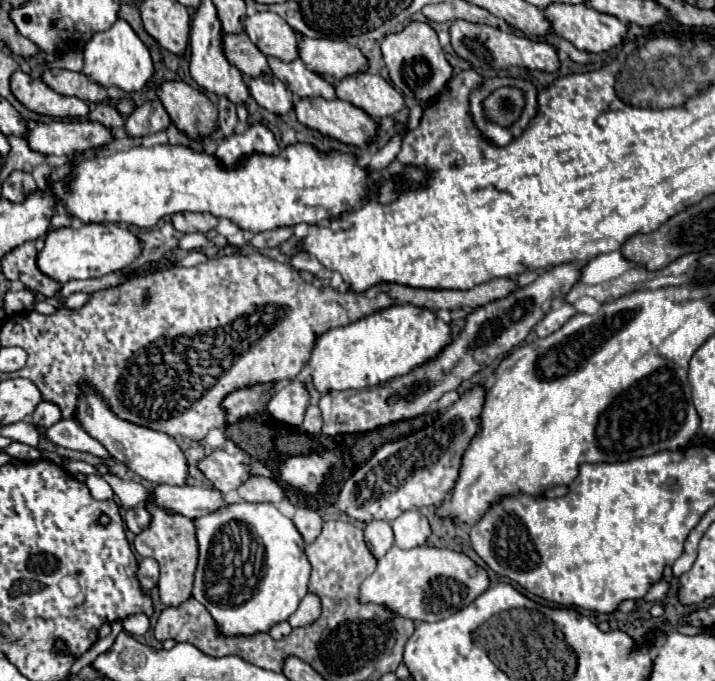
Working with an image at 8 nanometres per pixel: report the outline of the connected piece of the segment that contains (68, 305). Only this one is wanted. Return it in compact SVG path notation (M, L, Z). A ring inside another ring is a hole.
M70 294L68 298L62 298L62 308L66 310L78 310L88 302L88 294Z

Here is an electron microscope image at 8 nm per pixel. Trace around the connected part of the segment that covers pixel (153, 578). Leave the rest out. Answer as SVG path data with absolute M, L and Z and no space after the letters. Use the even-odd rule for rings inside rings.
M142 558L138 568L138 580L144 588L144 592L150 592L152 586L158 582L158 562L154 558Z

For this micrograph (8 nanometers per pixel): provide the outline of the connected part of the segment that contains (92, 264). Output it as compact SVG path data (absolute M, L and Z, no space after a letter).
M80 224L78 228L58 228L46 234L46 246L38 254L38 268L58 280L90 280L130 266L142 252L142 240L118 224Z

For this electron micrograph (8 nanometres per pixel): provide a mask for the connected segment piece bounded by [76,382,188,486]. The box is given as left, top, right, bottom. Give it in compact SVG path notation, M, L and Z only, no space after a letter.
M88 382L80 384L76 420L84 432L88 432L94 440L98 440L108 450L112 458L126 464L138 476L156 484L174 484L174 486L186 484L186 478L188 478L186 458L184 458L184 452L176 446L176 442L164 432L144 428L144 426L118 418L108 406L108 402L102 398L102 394L94 390Z

